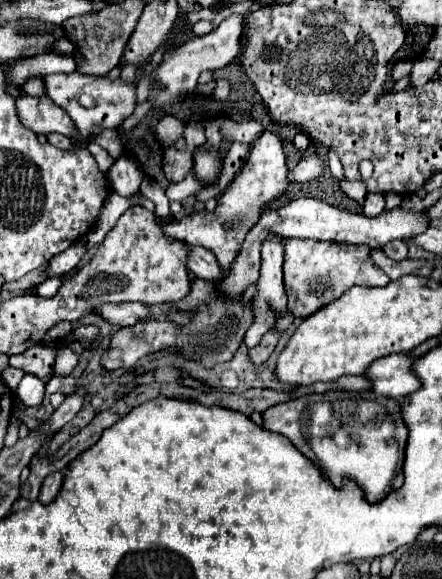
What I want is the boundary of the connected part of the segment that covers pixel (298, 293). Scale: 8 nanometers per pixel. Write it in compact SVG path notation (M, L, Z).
M284 240L286 256L284 258L304 258L304 260L286 260L284 264L284 286L288 296L288 312L294 316L310 316L318 308L342 296L352 286L386 286L390 278L370 262L368 246L354 244L334 244L318 240Z

